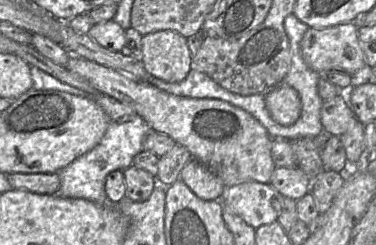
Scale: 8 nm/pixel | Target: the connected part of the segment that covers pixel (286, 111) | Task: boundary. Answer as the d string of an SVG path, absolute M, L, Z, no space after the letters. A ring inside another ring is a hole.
M279 84L265 94L265 103L271 117L279 124L294 124L301 113L301 100L297 90Z

